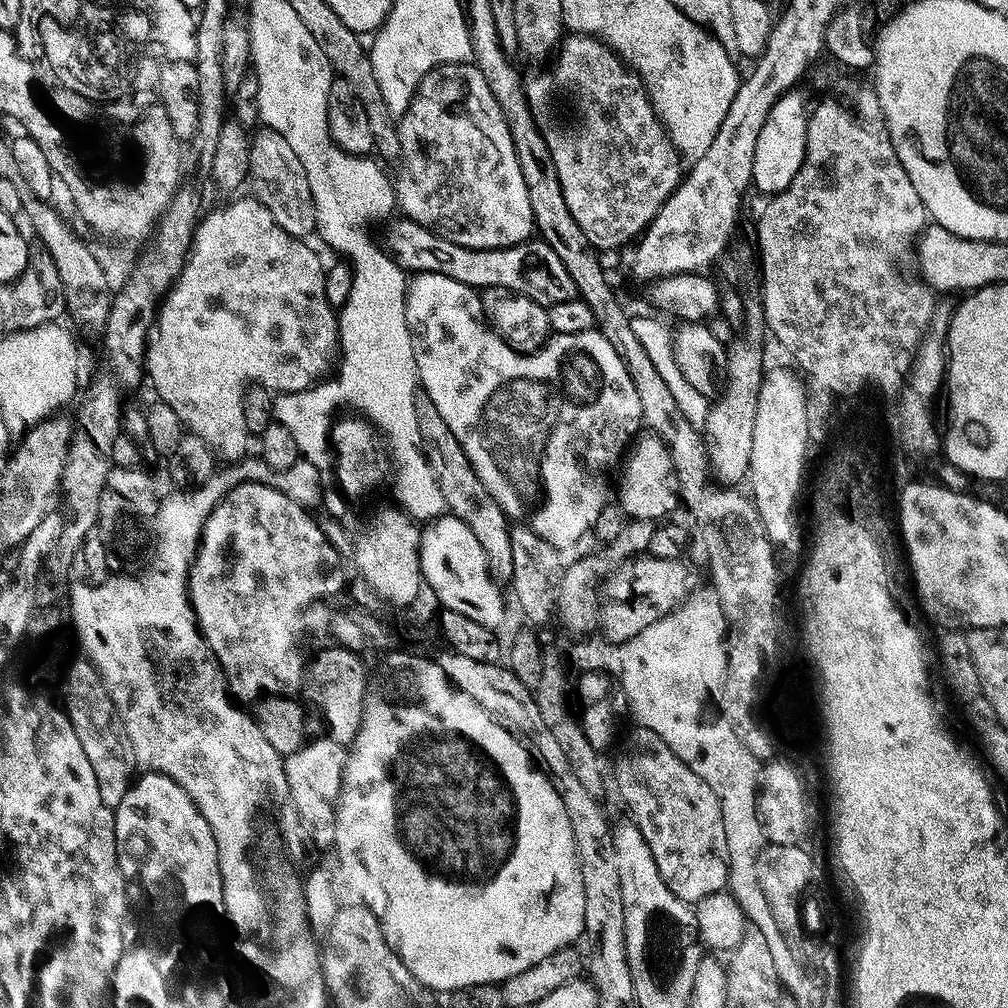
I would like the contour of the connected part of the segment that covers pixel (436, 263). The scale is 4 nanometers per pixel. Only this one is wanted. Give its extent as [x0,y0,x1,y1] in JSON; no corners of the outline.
[386,218,579,309]

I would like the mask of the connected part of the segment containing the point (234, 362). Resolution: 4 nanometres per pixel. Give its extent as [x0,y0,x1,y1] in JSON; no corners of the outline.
[158,202,341,395]

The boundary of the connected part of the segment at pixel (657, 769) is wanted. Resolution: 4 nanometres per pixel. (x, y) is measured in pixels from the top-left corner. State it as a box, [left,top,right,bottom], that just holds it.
[616,730,728,906]

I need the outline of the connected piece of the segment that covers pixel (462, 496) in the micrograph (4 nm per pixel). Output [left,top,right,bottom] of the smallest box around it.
[415,392,514,578]

